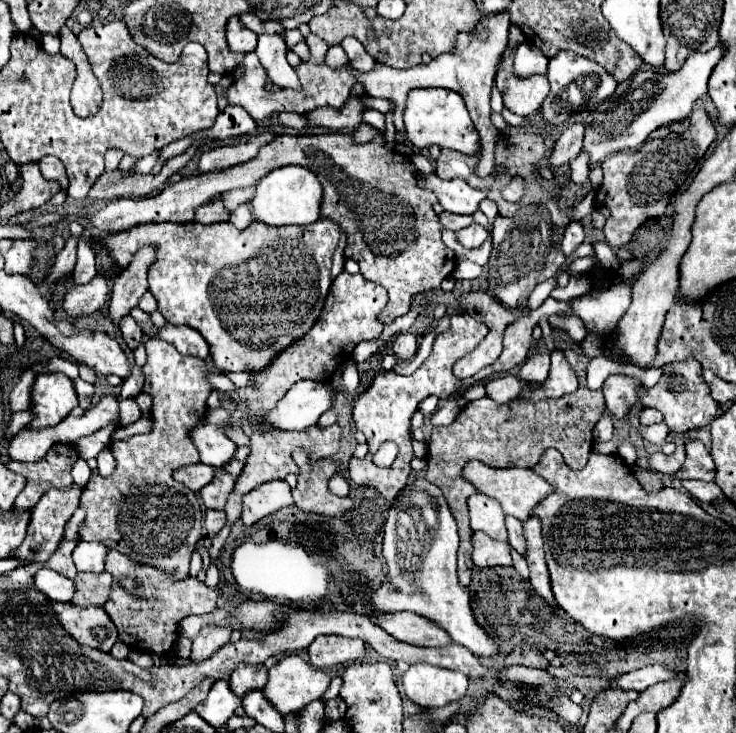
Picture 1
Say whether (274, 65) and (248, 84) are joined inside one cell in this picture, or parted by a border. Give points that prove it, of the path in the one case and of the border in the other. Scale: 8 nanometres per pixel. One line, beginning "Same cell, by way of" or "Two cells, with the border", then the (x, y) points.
Two cells, with the border (255, 52), (257, 54), (257, 57), (259, 58), (259, 61), (261, 62), (261, 65), (265, 68), (268, 83)

